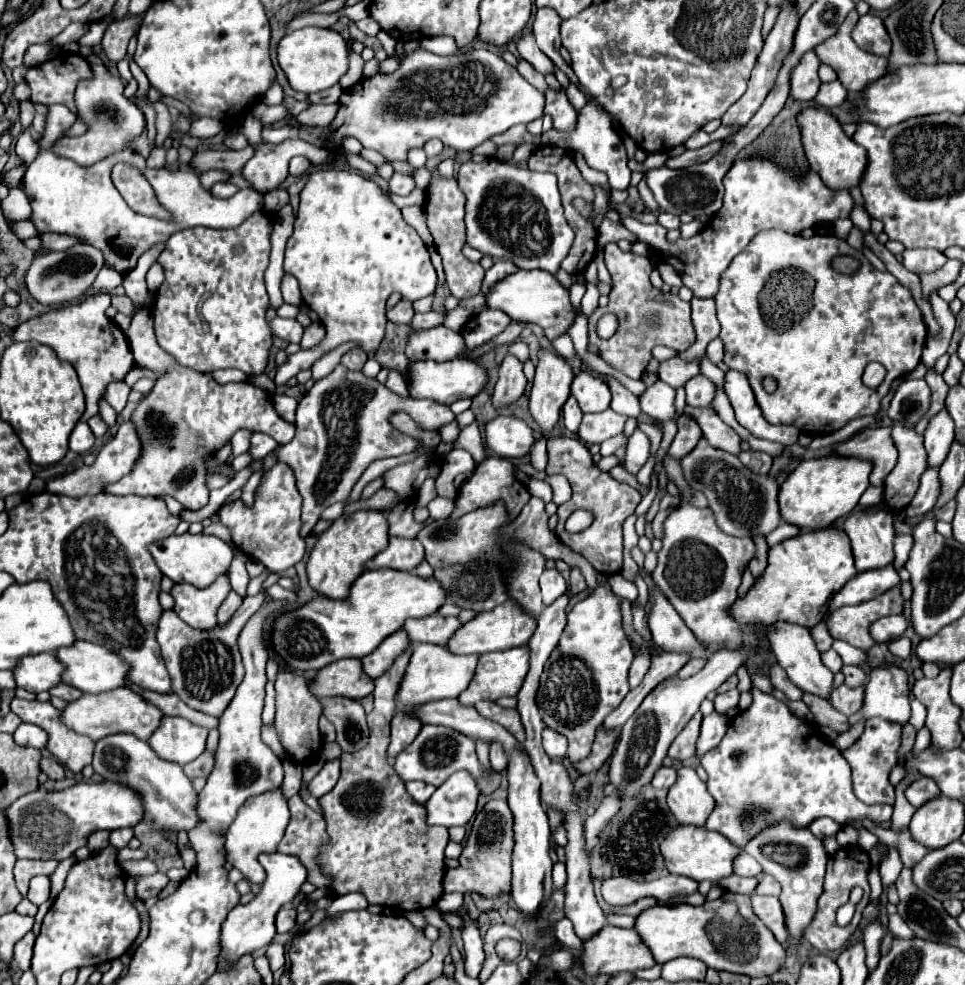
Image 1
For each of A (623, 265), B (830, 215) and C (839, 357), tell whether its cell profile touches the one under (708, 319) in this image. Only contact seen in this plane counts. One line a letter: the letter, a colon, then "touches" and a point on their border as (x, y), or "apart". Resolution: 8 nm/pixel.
A: touches (694, 330)
B: touches (704, 298)
C: touches (717, 317)

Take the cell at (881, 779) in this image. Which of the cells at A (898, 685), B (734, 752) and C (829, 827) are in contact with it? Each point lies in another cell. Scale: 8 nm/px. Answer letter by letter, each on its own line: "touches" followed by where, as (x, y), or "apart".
A: touches (885, 719)
B: touches (853, 788)
C: apart

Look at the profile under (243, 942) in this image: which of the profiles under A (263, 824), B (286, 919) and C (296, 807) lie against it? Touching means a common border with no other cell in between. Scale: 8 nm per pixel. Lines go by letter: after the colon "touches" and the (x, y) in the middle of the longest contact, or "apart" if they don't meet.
A: touches (261, 864)
B: touches (276, 915)
C: touches (299, 861)

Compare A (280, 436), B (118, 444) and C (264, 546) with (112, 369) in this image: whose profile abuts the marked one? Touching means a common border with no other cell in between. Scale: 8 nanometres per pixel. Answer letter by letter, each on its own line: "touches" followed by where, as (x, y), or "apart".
A: touches (129, 349)
B: apart
C: apart

